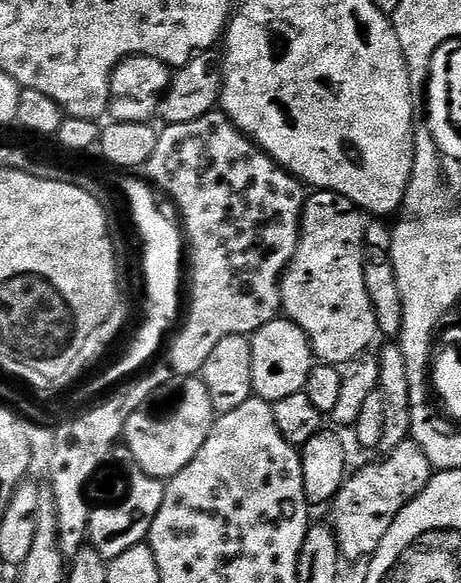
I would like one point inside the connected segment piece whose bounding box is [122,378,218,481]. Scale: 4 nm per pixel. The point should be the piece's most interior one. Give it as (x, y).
(162, 445)

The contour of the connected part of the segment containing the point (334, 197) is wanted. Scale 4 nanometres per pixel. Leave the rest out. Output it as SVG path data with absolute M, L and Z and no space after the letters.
M327 190L313 191L304 205L296 253L280 281L283 315L308 335L315 359L325 364L346 365L365 355L378 340L364 273L365 227L365 213L350 198Z

